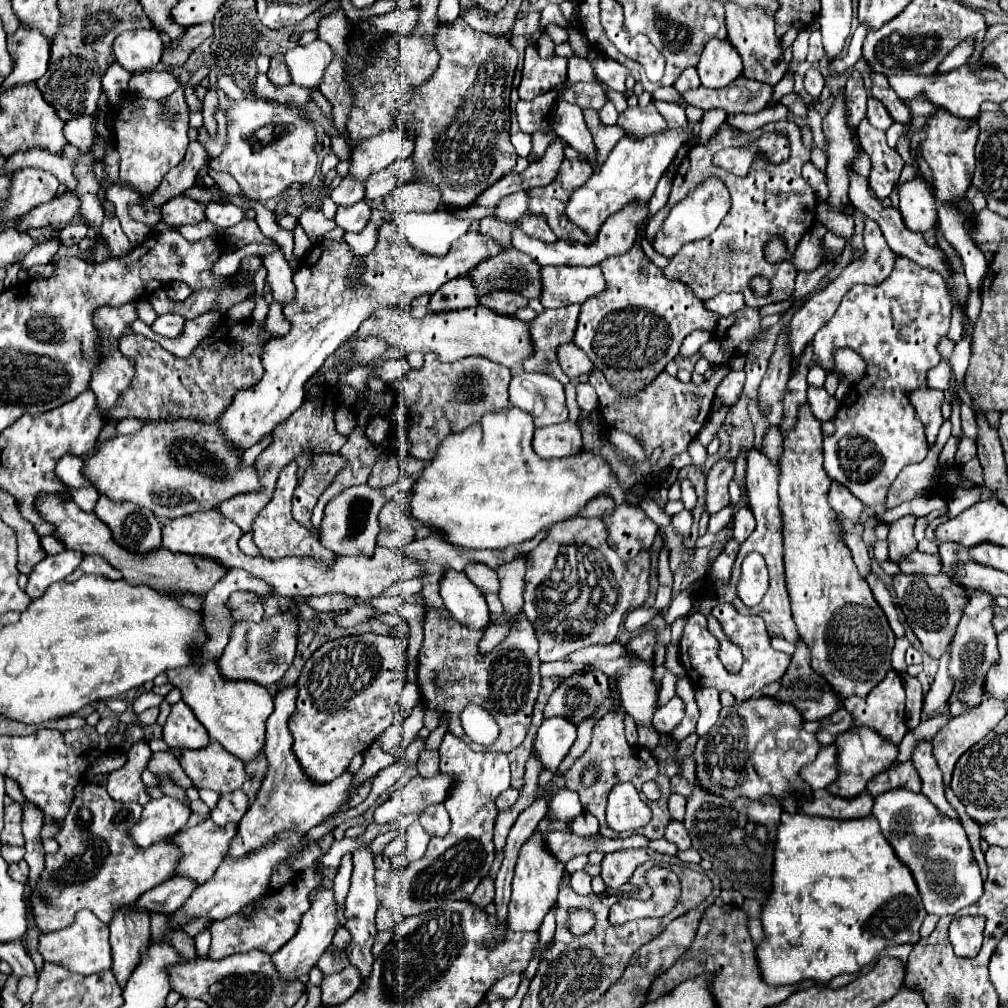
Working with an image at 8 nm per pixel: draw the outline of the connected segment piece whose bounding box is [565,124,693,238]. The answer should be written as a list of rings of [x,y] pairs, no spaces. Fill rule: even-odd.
[[[689,124],[687,130],[683,130],[683,134],[675,134],[675,130],[667,130],[667,134],[635,138],[635,140],[623,136],[611,150],[605,164],[599,168],[599,174],[593,172],[593,176],[569,196],[569,202],[565,208],[567,218],[573,224],[577,224],[589,238],[593,238],[597,236],[601,224],[611,214],[623,210],[631,202],[637,202],[639,206],[649,204],[659,178],[665,174],[669,162],[675,158],[677,150],[691,134],[693,134],[693,126]]]

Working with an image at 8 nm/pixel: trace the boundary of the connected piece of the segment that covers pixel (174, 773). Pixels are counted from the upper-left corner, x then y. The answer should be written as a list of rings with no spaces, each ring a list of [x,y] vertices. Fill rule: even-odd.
[[[170,752],[152,753],[148,769],[153,774],[168,776],[174,783],[185,790],[193,786],[192,781],[181,768],[179,761]]]

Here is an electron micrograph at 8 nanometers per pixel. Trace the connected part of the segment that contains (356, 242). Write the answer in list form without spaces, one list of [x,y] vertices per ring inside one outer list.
[[[369,220],[367,226],[365,226],[361,232],[357,232],[357,234],[347,232],[343,238],[351,244],[351,248],[353,248],[355,252],[359,252],[359,254],[369,254],[369,252],[375,248],[375,244],[377,244],[377,232],[379,232],[379,226]]]

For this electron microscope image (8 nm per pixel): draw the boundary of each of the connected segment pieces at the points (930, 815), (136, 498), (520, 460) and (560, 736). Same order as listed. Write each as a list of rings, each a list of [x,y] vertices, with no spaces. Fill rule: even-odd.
[[[903,788],[881,794],[879,798],[875,798],[873,816],[877,818],[885,840],[895,850],[895,856],[913,874],[913,880],[919,888],[919,896],[927,914],[937,914],[937,916],[955,914],[957,910],[971,906],[981,898],[983,880],[963,826],[957,820],[939,814],[939,810],[935,810],[935,806],[931,806],[931,802],[923,798],[923,794],[915,794]],[[921,864],[941,866],[933,868],[937,872],[931,872],[931,878],[923,888],[921,888]]]
[[[163,422],[159,426],[143,426],[127,436],[113,436],[85,458],[83,474],[99,494],[105,494],[115,502],[127,500],[145,506],[155,516],[165,518],[179,518],[193,512],[211,510],[235,494],[259,490],[255,466],[241,470],[241,454],[227,454],[227,446],[223,446],[223,438],[219,438],[219,430],[215,430],[215,426],[217,424],[203,422]]]
[[[519,408],[485,413],[477,424],[445,436],[437,446],[435,456],[427,462],[413,484],[411,496],[397,496],[395,501],[404,512],[409,511],[413,520],[439,532],[445,542],[475,550],[501,550],[511,544],[531,540],[539,530],[573,518],[597,494],[610,493],[617,505],[629,502],[626,492],[615,482],[615,474],[611,474],[611,468],[603,462],[603,458],[579,452],[559,460],[543,460],[533,452],[533,430],[533,418]]]
[[[561,716],[547,718],[539,726],[533,752],[543,762],[545,768],[555,772],[565,754],[569,752],[569,748],[573,746],[575,738],[577,738],[577,726],[573,722]]]

